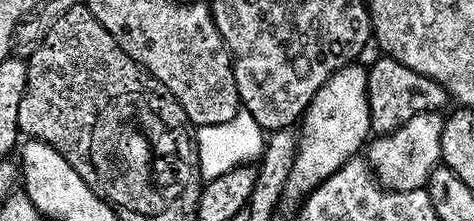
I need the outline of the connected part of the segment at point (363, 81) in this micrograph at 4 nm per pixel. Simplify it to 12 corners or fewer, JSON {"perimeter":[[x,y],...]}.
{"perimeter":[[344,65],[301,122],[287,183],[306,198],[364,152],[368,70]]}

